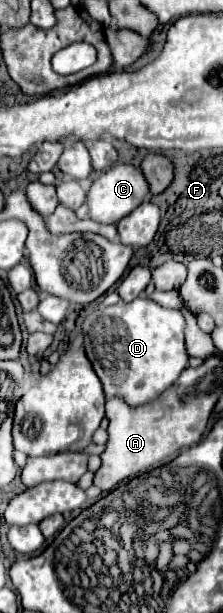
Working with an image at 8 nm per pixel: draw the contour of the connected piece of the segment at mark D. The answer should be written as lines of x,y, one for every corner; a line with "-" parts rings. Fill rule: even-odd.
148,297
130,303
120,301
88,315
82,323
84,351
104,385
106,397
124,395
130,405
142,405
166,391
188,363
184,327
186,319
180,309
164,309

